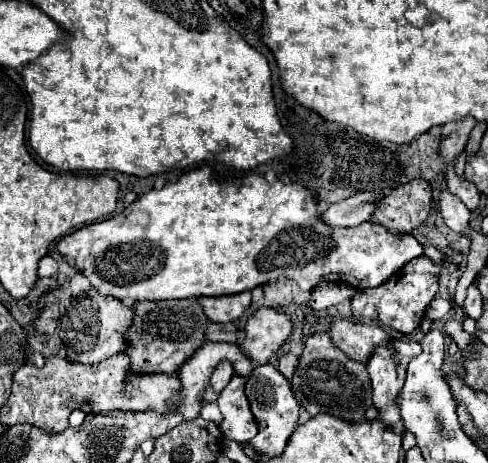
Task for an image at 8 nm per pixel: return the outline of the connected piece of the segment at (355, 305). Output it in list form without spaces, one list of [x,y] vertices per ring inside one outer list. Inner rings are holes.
[[[427,256],[411,260],[381,286],[357,290],[357,294],[351,298],[353,316],[357,320],[371,320],[381,326],[389,326],[401,334],[411,334],[419,326],[421,318],[425,316],[425,308],[439,290],[439,270],[441,266],[431,262]]]

